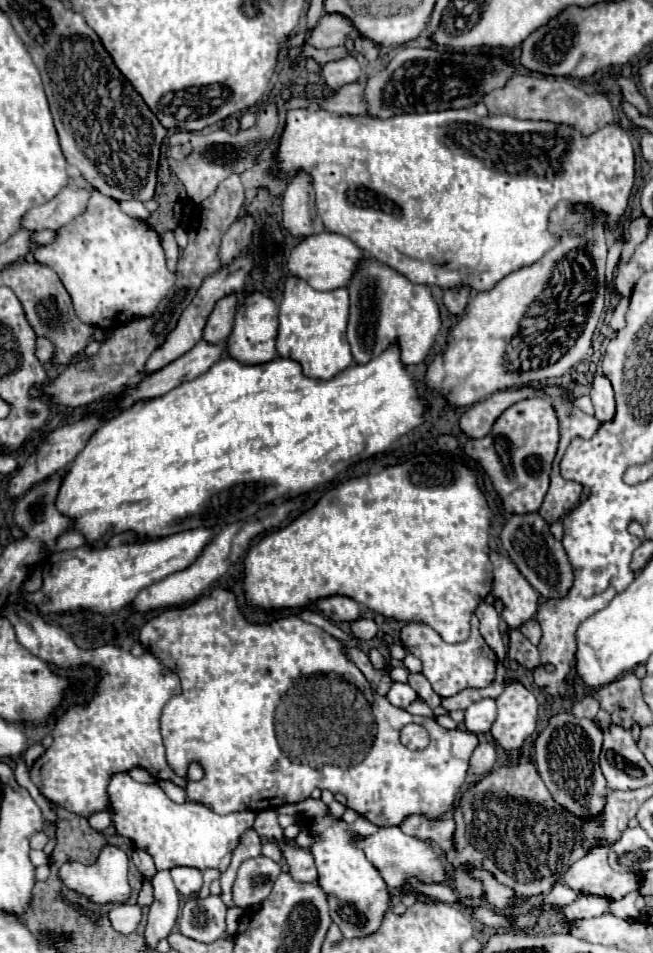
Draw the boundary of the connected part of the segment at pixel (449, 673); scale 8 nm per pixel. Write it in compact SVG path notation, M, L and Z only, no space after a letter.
M473 615L471 617L471 635L467 641L463 643L455 643L455 645L449 645L445 643L437 631L433 631L429 625L425 623L407 623L403 629L401 629L401 635L399 635L401 643L405 645L405 649L409 653L413 653L415 657L421 659L423 663L423 675L427 677L427 681L431 683L433 691L439 695L439 697L451 697L467 687L487 687L493 677L495 677L495 665L497 665L497 657L495 653L485 645L485 641L481 639L479 635L479 621L477 617Z

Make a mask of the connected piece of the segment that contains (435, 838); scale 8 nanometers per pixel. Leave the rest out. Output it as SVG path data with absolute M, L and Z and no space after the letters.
M421 813L407 817L401 825L403 833L411 835L411 837L419 837L421 841L433 841L439 849L447 851L453 845L453 831L455 831L455 823L451 819L451 815L443 815L437 819L423 819Z

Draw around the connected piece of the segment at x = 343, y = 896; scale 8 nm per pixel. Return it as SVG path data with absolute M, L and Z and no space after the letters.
M305 799L301 803L283 805L283 807L277 809L277 813L297 815L301 827L307 825L305 817L313 817L313 821L309 821L309 827L315 833L319 833L319 841L315 841L311 845L311 853L313 853L315 863L317 863L319 885L329 897L331 919L333 919L335 925L339 925L343 937L367 937L369 933L377 933L379 925L383 923L383 919L389 911L389 897L391 895L389 895L387 883L383 881L383 877L379 875L375 865L371 861L367 861L363 851L357 849L351 843L351 839L357 833L359 835L371 835L379 827L373 825L371 821L367 821L365 817L359 817L351 825L347 825L341 819L331 819L329 813L327 813L327 805L321 799L317 799L317 801L315 799Z

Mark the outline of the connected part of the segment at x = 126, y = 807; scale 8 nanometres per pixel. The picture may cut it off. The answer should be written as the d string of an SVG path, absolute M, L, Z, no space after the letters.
M119 773L111 777L109 783L109 811L115 813L115 829L119 835L131 839L137 847L147 849L153 857L157 869L173 867L195 867L199 871L217 869L227 871L235 847L241 837L253 827L255 815L251 811L239 811L229 815L217 815L201 803L173 803L159 783L143 785L129 777L129 773Z

